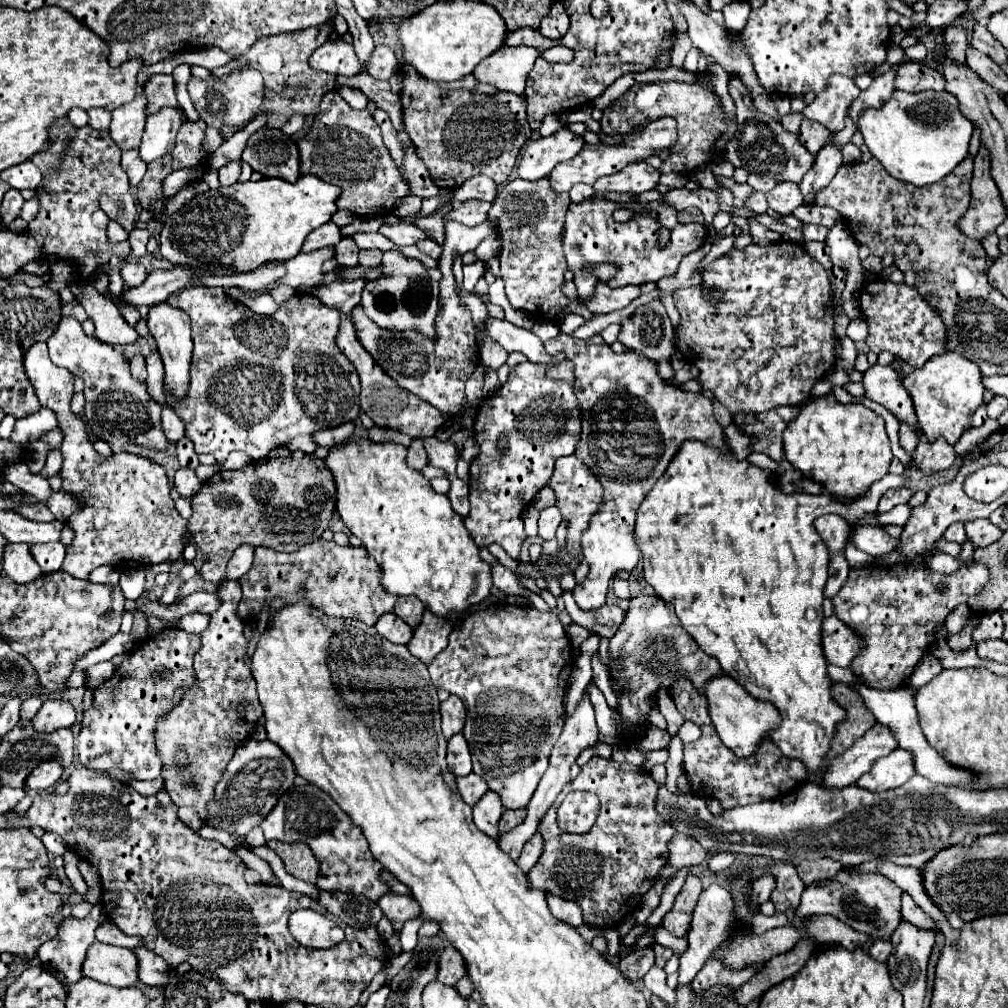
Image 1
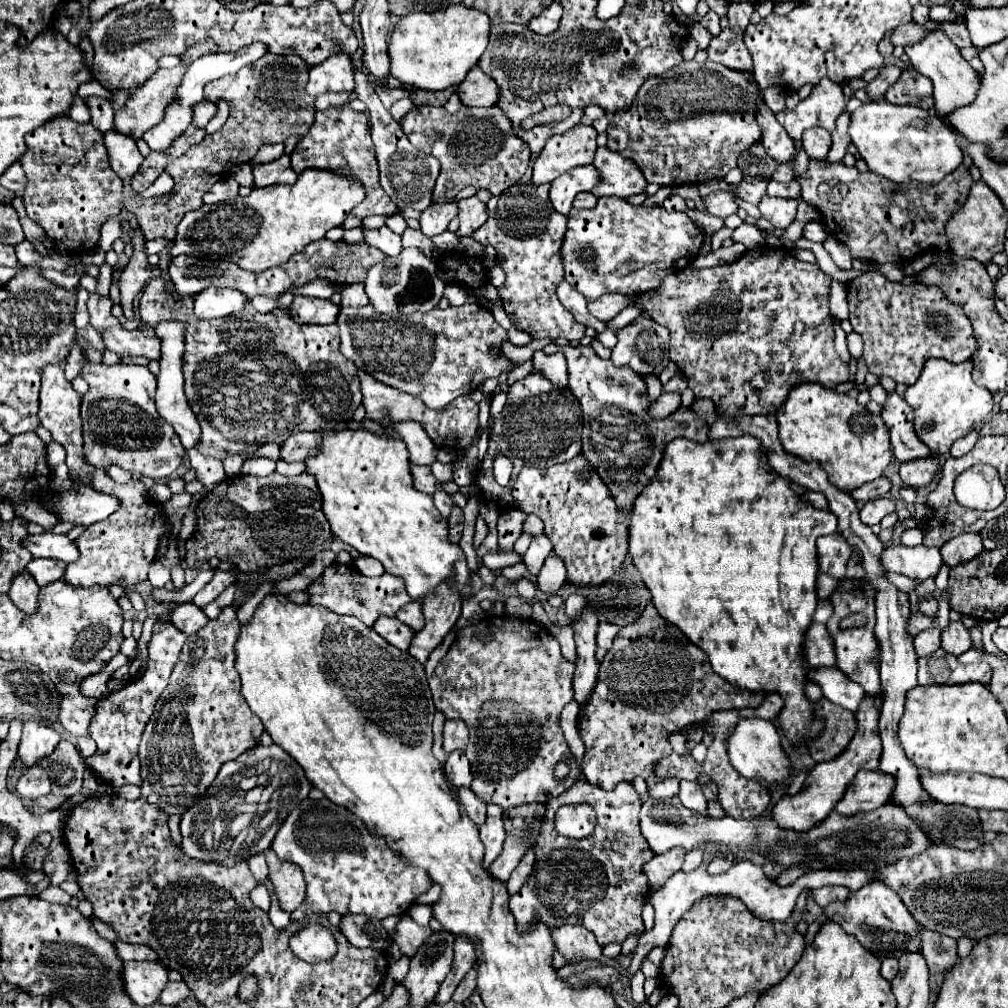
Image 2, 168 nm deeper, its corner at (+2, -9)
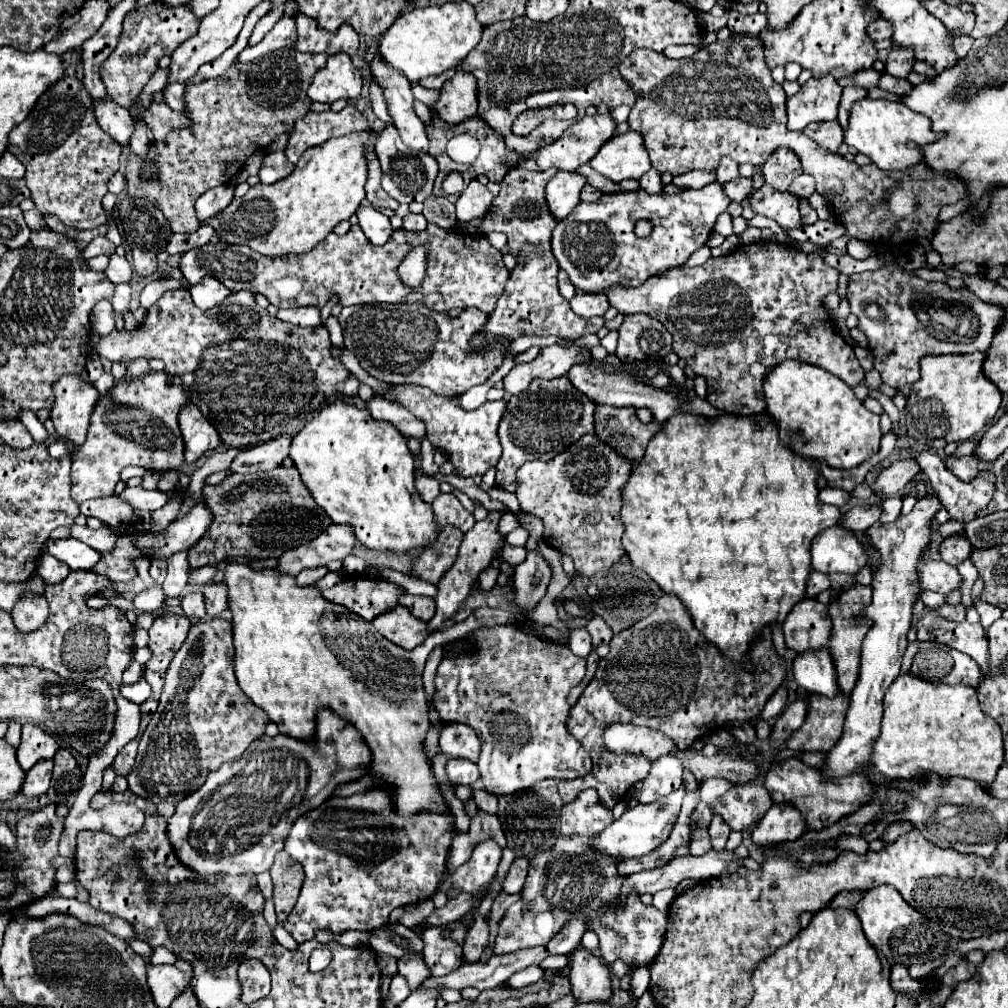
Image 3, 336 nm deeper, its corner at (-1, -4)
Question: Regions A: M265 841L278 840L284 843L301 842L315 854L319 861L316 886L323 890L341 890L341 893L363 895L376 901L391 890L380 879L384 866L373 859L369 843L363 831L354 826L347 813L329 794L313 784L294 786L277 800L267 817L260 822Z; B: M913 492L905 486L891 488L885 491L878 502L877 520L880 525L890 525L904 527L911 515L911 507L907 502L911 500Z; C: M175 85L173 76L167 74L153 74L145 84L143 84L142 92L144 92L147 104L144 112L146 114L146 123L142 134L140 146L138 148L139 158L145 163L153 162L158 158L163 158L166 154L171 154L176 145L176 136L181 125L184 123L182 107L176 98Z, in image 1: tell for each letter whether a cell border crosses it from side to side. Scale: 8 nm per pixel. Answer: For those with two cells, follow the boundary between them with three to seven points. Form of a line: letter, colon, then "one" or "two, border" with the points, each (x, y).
A: one
B: two, border (906, 504), (900, 503), (887, 511), (878, 513)
C: two, border (181, 111), (173, 106), (165, 106), (146, 116)

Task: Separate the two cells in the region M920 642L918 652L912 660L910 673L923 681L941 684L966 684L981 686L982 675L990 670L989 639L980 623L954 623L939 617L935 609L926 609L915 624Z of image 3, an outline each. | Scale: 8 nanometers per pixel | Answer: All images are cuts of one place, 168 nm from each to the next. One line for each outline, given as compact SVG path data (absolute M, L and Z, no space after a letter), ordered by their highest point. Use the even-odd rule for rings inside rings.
M926 609L915 624L917 637L921 641L940 642L950 648L971 656L982 673L990 670L989 639L980 623L954 623L939 617L935 609Z
M921 641L910 673L923 681L941 684L981 686L980 666L971 656L934 641Z

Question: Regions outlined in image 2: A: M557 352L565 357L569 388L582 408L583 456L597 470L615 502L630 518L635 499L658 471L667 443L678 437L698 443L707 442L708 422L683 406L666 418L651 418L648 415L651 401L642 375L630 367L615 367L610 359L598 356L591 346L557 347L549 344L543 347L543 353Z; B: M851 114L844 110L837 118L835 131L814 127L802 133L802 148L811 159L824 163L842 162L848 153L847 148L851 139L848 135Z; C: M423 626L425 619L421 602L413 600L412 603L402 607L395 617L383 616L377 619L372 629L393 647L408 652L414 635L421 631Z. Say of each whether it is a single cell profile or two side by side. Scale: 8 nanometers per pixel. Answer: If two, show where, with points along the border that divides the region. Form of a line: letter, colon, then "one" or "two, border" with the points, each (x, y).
A: one
B: two, border (832, 132), (831, 143), (824, 160)
C: two, border (395, 616), (405, 623), (415, 632)

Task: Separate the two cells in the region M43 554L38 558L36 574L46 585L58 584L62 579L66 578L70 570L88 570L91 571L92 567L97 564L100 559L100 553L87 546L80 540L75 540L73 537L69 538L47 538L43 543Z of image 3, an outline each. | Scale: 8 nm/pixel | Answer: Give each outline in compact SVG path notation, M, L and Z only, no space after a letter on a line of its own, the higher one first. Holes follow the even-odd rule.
M47 538L43 543L43 549L49 552L51 556L57 558L69 567L70 570L88 570L97 564L100 559L100 553L87 546L80 540L69 538Z
M46 550L38 558L36 574L40 579L45 582L46 585L58 584L62 582L62 579L66 578L69 574L69 567L54 556L51 556Z

